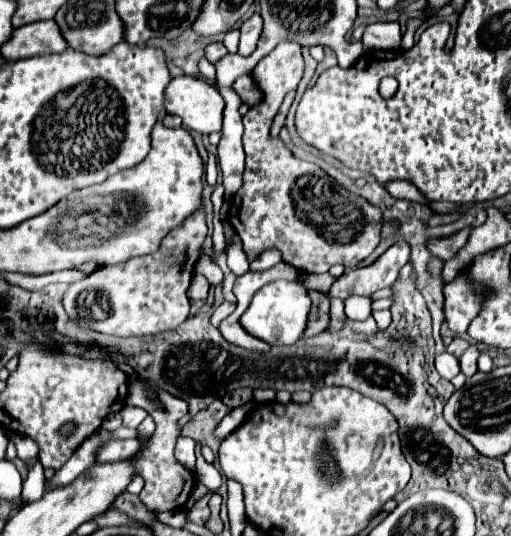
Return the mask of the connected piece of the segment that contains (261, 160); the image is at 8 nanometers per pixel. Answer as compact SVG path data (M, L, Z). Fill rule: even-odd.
M281 42L269 52L265 58L259 60L259 64L253 70L253 78L263 90L263 102L249 108L249 112L243 116L245 134L243 134L243 148L247 154L245 172L243 172L243 186L233 196L233 212L229 208L229 224L235 228L243 242L243 252L247 254L247 260L253 262L263 250L275 248L281 250L283 262L291 264L295 270L315 274L315 272L327 272L333 264L345 264L345 266L357 266L361 260L365 260L379 244L379 232L381 232L381 210L371 206L367 200L363 200L357 194L351 194L341 184L337 184L331 176L327 176L317 164L301 162L297 160L279 138L269 136L271 122L289 90L295 90L301 76L303 76L303 56L301 46L293 42Z

